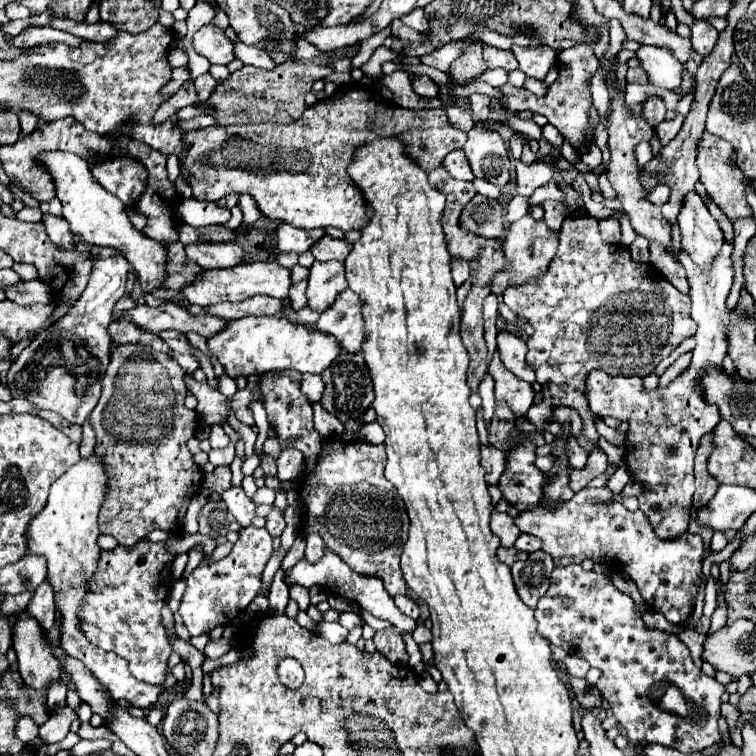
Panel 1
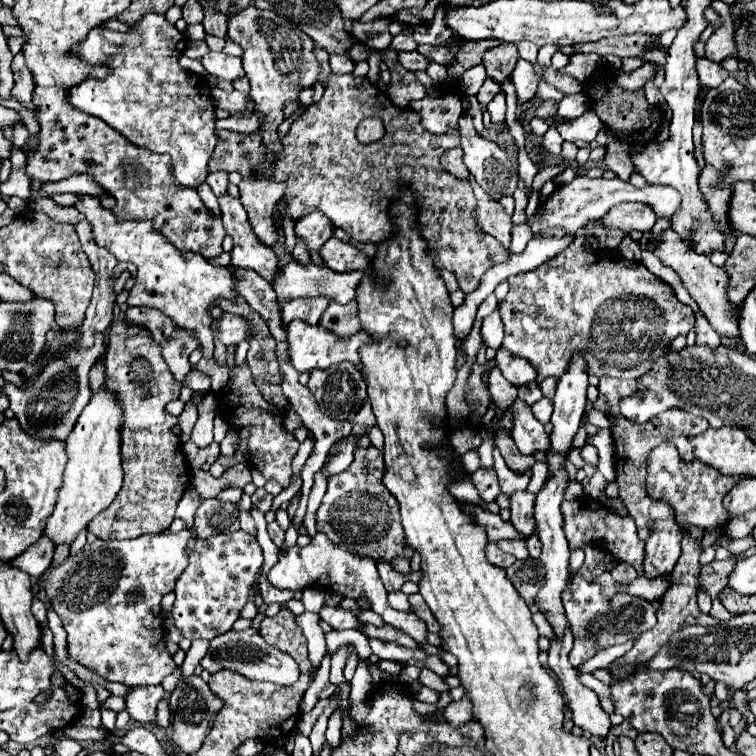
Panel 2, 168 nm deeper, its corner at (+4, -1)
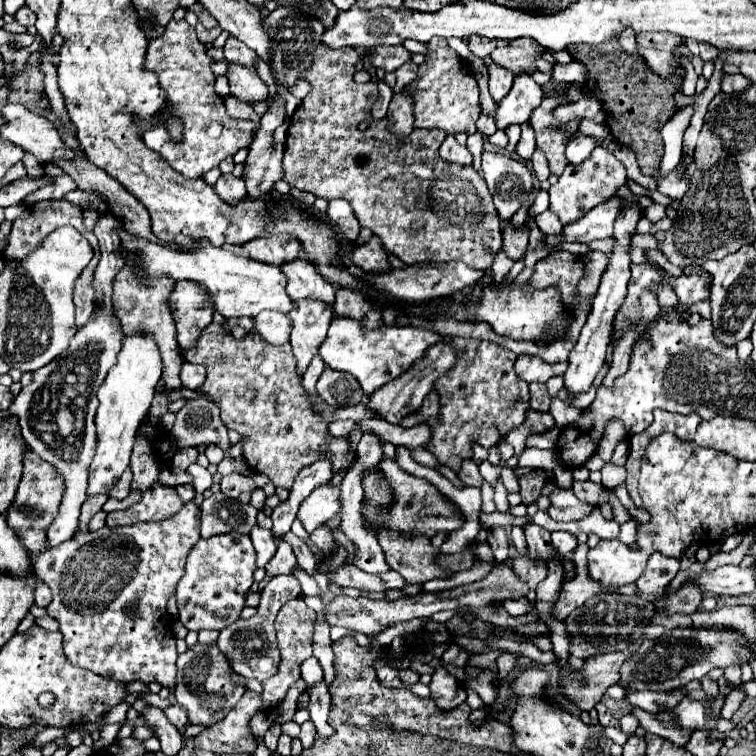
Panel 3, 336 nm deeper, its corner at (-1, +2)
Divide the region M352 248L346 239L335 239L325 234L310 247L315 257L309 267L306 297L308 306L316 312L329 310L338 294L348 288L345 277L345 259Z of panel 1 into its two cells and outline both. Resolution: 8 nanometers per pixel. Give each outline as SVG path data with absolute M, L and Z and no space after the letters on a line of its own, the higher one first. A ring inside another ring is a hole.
M325 234L318 242L310 247L310 253L317 261L338 260L345 262L345 259L352 248L351 243L346 239L335 239L329 234Z
M315 260L309 267L306 297L308 306L316 312L329 310L338 294L348 288L345 277L345 262Z

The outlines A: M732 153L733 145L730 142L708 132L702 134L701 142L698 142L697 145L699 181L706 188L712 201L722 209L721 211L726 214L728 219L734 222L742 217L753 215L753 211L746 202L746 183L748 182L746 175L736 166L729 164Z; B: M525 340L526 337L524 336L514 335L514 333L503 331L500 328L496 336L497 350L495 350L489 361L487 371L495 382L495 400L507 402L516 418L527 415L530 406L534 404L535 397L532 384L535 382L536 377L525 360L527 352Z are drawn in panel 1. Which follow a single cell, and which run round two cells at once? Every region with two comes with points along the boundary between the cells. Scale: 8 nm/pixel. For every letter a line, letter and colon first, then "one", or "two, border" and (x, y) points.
A: one
B: two, border (497, 349), (503, 364), (519, 378), (531, 384)

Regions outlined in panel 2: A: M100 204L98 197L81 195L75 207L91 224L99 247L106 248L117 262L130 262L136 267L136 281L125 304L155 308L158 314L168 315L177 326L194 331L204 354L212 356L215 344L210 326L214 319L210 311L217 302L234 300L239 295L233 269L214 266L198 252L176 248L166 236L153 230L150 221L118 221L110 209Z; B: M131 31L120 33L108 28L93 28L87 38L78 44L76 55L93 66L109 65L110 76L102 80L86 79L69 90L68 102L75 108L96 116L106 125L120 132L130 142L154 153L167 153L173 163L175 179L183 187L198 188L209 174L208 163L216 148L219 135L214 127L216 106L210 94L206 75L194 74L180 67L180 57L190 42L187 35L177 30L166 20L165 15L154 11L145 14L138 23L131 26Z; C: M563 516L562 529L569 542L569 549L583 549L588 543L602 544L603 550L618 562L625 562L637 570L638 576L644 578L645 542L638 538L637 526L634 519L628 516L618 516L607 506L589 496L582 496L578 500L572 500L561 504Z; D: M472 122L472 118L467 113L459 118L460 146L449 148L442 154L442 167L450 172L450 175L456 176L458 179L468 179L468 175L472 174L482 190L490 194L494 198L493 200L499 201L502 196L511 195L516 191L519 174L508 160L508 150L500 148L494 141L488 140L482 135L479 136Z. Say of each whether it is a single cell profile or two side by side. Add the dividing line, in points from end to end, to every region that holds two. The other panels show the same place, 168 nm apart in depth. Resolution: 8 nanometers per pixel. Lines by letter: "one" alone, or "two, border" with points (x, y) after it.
A: one
B: one
C: one
D: two, border (461, 146), (462, 161), (469, 173)

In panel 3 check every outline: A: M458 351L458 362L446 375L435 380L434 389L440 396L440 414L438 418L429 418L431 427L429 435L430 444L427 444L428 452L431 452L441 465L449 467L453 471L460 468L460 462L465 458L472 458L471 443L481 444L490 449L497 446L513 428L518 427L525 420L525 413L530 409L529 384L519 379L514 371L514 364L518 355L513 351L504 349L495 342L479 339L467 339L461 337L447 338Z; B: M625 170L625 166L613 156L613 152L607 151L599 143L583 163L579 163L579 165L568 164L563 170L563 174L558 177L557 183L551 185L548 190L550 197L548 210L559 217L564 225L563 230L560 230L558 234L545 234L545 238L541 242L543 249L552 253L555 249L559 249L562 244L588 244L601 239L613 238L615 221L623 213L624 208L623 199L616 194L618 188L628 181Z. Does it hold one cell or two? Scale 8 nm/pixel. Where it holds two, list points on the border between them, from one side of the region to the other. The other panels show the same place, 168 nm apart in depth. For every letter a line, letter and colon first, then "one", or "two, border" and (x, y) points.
A: one
B: two, border (615, 195), (593, 206), (578, 218), (564, 225)

